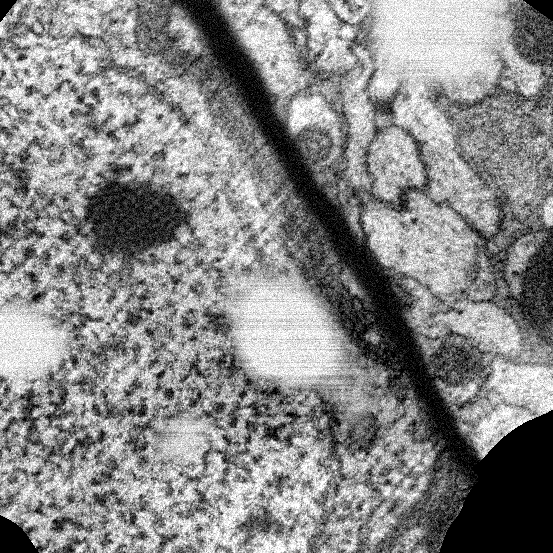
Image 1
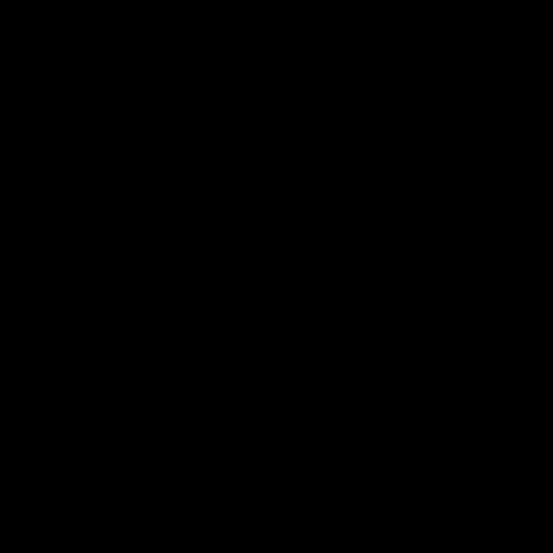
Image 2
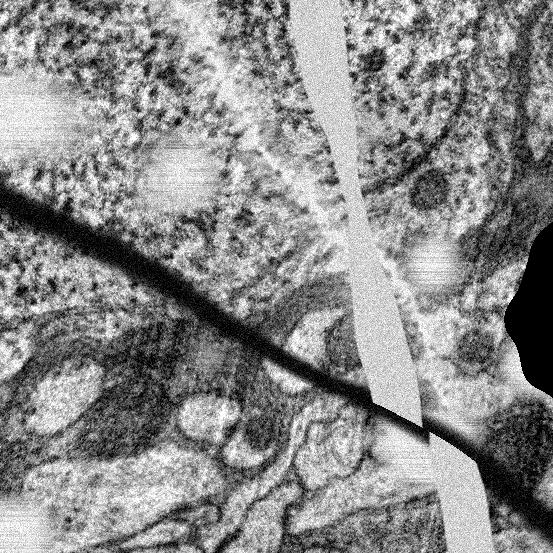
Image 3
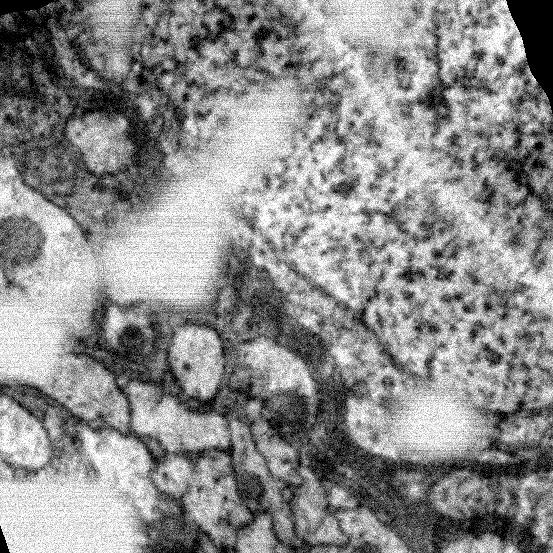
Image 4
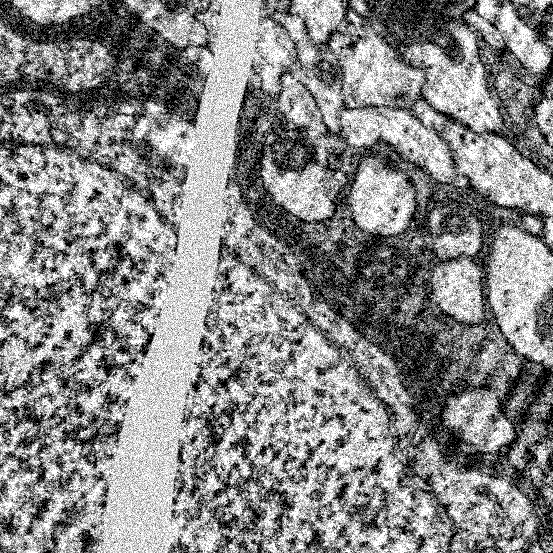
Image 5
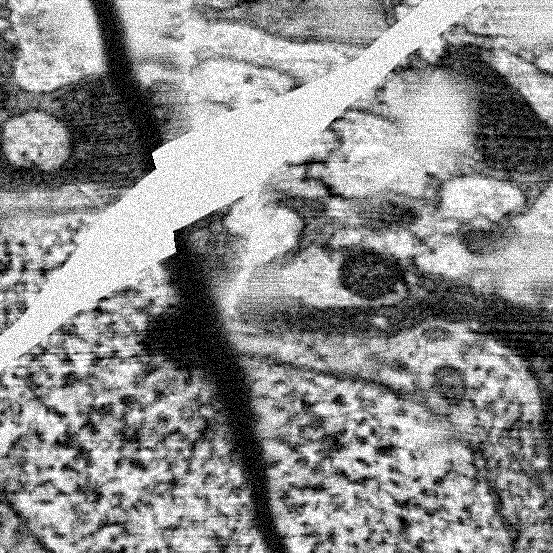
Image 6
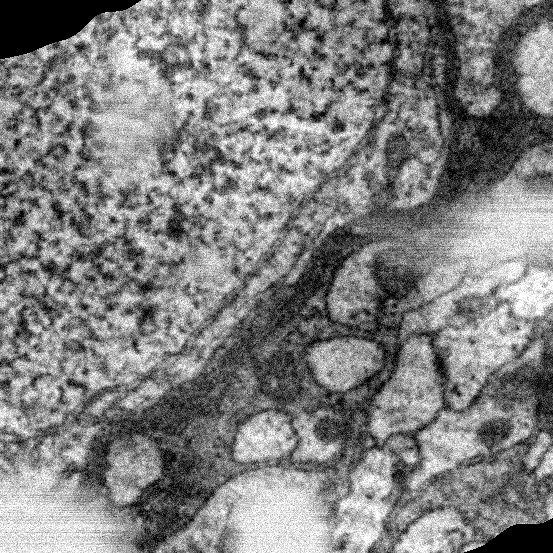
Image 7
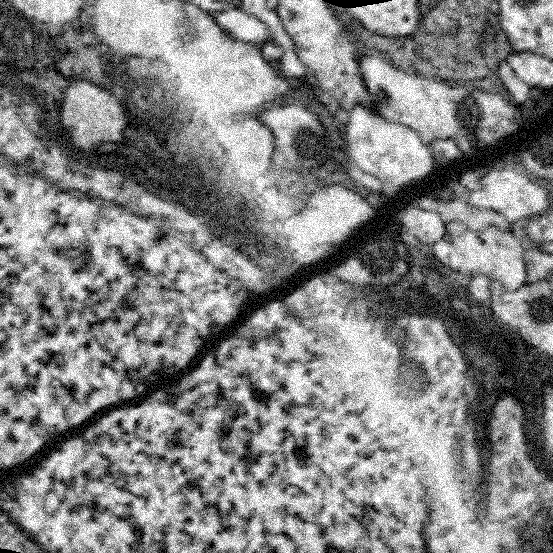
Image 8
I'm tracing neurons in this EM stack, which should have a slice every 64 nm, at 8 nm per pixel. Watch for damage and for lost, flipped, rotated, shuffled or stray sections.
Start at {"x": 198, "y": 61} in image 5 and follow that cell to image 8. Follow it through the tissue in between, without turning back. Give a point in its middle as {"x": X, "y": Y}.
{"x": 479, "y": 288}

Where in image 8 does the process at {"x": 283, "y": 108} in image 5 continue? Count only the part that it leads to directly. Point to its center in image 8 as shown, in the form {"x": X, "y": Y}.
{"x": 427, "y": 227}

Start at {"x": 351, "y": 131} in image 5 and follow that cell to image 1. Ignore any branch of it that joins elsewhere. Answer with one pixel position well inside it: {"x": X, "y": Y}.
{"x": 394, "y": 158}

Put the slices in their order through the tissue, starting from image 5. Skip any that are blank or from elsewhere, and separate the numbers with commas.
5, 4, 7, 8, 3, 6, 1

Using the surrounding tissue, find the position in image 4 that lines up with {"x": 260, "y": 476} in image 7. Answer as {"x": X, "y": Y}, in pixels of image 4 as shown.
{"x": 87, "y": 264}

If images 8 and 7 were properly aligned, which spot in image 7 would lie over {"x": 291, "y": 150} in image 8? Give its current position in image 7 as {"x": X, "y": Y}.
{"x": 306, "y": 427}

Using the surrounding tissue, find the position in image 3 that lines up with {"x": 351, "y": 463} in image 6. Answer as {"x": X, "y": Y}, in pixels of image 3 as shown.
{"x": 293, "y": 122}

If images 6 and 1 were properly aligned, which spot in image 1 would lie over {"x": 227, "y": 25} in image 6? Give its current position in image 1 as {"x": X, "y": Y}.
{"x": 441, "y": 112}

